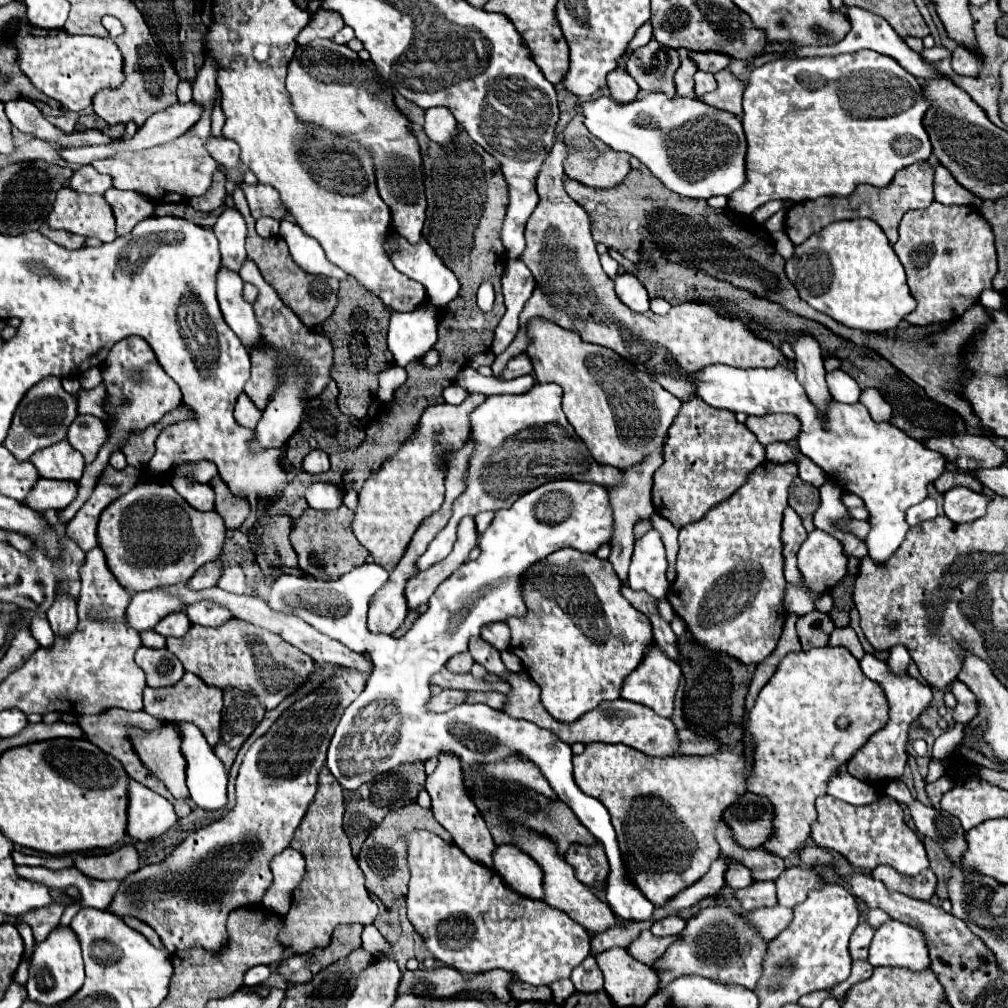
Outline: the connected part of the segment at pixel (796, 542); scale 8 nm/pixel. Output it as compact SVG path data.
M785 509L783 513L783 523L781 523L781 543L783 543L783 557L785 557L785 579L787 581L801 581L801 573L797 569L797 551L807 537L807 531L795 515L793 509Z

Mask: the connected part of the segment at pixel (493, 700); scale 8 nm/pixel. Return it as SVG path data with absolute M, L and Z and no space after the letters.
M469 693L467 703L485 703L493 709L503 709L507 703L507 697L501 693Z

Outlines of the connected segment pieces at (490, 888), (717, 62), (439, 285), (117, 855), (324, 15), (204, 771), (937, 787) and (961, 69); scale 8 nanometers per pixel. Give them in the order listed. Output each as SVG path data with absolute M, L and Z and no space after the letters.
M413 831L407 837L407 845L411 867L407 917L415 931L425 939L427 949L445 965L455 967L461 973L505 969L515 973L515 977L523 983L549 985L557 979L569 977L571 971L589 955L591 935L585 933L579 923L543 901L533 901L511 891L493 869L471 861L457 845L449 845L429 831Z
M689 53L691 59L695 59L695 67L699 71L709 71L709 73L717 73L723 67L729 65L729 57L721 55L721 53Z
M391 233L389 241L393 247L391 261L395 269L409 279L419 281L435 307L443 307L457 297L461 287L459 279L449 269L445 269L437 255L433 255L433 249L429 247L425 237L415 247L397 233Z
M133 845L105 855L77 855L73 863L89 879L125 879L139 869L139 857Z
M315 11L311 13L311 21L309 25L297 35L297 43L299 45L307 45L311 43L313 39L317 37L323 37L323 39L333 39L335 33L343 27L343 19L335 13L329 13L329 11Z
M171 721L171 725L175 725L175 729L179 731L179 737L181 737L181 751L187 762L185 771L187 789L189 789L191 799L195 801L195 805L199 805L203 809L223 809L227 805L227 779L229 779L227 769L215 757L207 739L195 725L191 725L187 721Z
M941 777L941 779L937 779L935 783L927 783L925 786L925 791L932 803L932 806L940 810L940 800L943 796L943 794L947 793L949 789L951 789L951 779L949 777Z
M957 47L951 53L951 67L957 75L969 75L975 77L979 73L979 69L983 67L983 57L973 55L969 49L965 47Z

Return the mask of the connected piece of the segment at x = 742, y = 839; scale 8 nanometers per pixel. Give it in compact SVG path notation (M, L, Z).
M755 793L741 795L731 807L725 809L721 817L727 827L731 827L733 839L739 847L757 849L773 833L773 809L765 797Z

